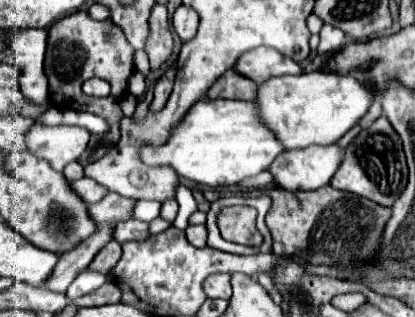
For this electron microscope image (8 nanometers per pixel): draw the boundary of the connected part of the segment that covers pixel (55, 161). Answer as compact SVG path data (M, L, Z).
M33 123L23 141L29 141L29 149L35 157L45 157L55 171L63 171L67 163L87 149L91 135L83 127L75 125L45 125Z

